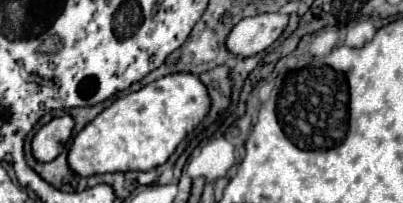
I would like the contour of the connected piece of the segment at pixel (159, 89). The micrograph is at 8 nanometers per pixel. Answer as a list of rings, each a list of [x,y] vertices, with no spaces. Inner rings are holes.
[[[180,72],[158,78],[136,92],[120,96],[88,122],[72,140],[68,164],[84,178],[106,172],[152,170],[164,164],[184,136],[204,120],[208,106],[206,86],[196,74]]]

